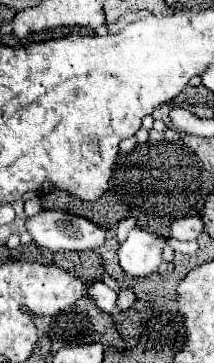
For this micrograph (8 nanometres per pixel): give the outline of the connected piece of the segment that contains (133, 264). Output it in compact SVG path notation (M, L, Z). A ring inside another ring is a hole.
M133 228L119 248L121 268L131 276L149 276L163 262L165 238L155 232Z

